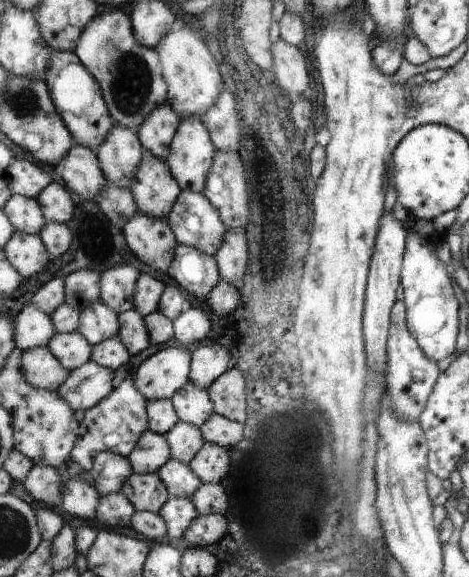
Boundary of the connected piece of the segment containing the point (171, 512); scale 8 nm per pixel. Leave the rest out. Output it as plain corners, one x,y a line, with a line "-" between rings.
178,497
178,499
167,499
159,514
163,516
168,526
169,543
183,545
184,531
191,526
199,511
196,511
194,499

